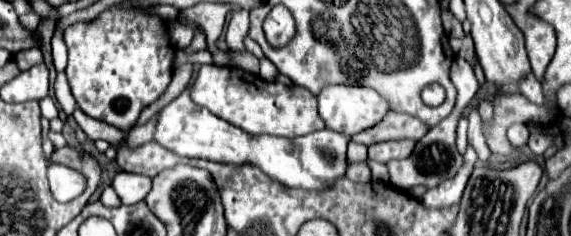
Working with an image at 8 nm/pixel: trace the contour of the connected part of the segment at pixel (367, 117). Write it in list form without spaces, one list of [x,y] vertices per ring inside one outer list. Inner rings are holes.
[[[325,85],[317,95],[317,103],[319,103],[319,115],[325,121],[325,125],[349,137],[367,127],[373,127],[373,123],[379,123],[385,111],[389,111],[389,105],[385,103],[385,99],[381,99],[381,95],[375,89],[367,89],[367,87]]]

